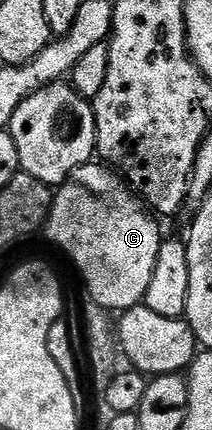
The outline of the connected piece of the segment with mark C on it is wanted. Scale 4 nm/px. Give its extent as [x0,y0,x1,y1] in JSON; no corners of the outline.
[44,161,164,313]

